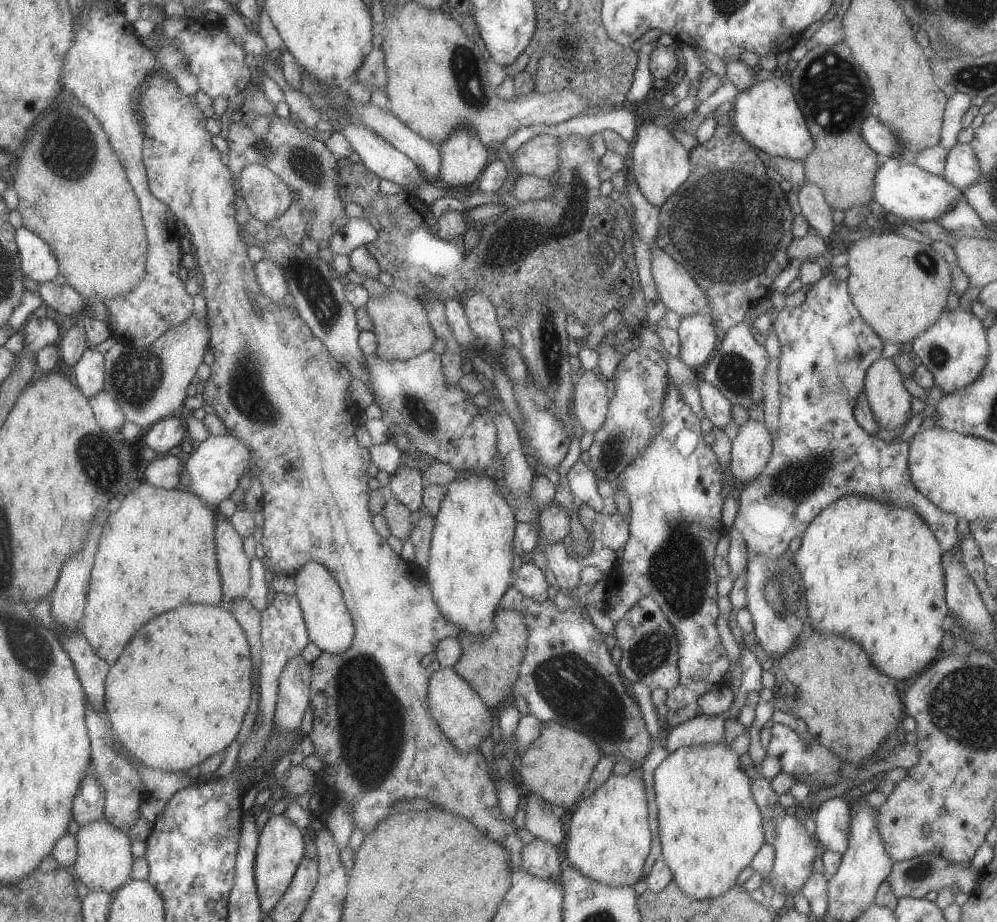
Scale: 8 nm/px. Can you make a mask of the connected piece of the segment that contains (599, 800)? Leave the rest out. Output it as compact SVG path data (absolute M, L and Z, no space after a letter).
M640 770L631 771L626 776L610 774L610 778L588 798L583 798L579 806L572 811L570 818L570 832L566 842L566 856L570 865L574 866L583 876L590 880L602 882L606 886L632 886L642 878L645 863L653 855L651 817L648 815L648 798L643 778L640 778Z

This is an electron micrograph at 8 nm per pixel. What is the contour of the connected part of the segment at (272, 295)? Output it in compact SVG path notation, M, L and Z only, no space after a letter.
M260 260L254 264L256 282L260 286L260 292L270 298L276 304L282 304L284 297L289 294L286 272L280 268L280 264L272 260Z

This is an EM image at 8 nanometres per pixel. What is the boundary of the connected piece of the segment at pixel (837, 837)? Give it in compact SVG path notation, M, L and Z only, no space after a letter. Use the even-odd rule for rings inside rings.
M831 798L817 811L816 836L823 848L844 855L850 836L850 805L844 798Z

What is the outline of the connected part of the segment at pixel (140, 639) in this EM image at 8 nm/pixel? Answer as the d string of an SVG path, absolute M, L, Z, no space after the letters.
M201 603L186 604L182 608L164 612L164 614L156 616L156 618L152 618L148 624L144 624L136 632L136 636L124 648L120 658L116 660L116 663L111 664L108 676L106 676L105 706L113 735L124 746L124 749L145 767L174 773L188 771L194 766L199 766L199 763L229 748L238 736L244 717L250 706L253 670L252 652L248 638L242 626L234 618L232 612L224 609L220 605L206 605Z

